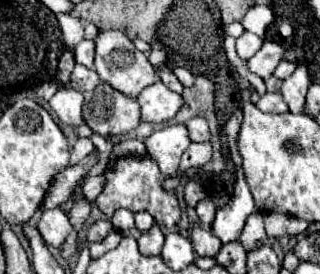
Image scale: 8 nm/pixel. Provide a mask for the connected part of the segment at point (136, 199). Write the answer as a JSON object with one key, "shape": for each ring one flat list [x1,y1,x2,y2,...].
{"shape":[[120,158,120,160,116,160,108,166,106,186,100,192,100,196,96,198,96,206,106,216,112,216,118,208,126,208,126,210,132,210,132,212,148,210,154,216,158,226,172,228,180,220,180,208,178,208,178,200,176,200,174,190,166,192,162,188,162,182,164,182,164,176,158,170,156,160,150,160,150,158]]}

